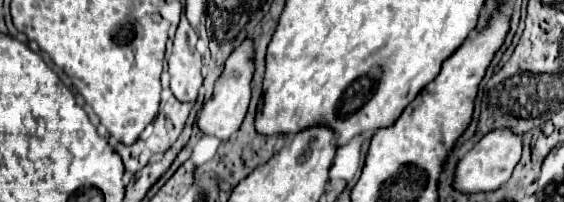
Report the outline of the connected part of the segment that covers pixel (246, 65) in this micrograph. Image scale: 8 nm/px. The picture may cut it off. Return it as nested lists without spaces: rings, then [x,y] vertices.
[[[248,36],[228,56],[224,72],[216,80],[212,100],[206,102],[206,106],[202,108],[202,112],[198,116],[198,126],[200,126],[200,130],[204,134],[212,134],[212,136],[218,136],[220,140],[228,140],[234,132],[238,132],[238,128],[240,128],[240,124],[242,124],[242,120],[246,116],[248,104],[250,104],[250,84],[252,84],[254,70],[256,70],[254,68],[254,52],[256,52],[254,50],[254,40],[252,40],[252,36]]]

